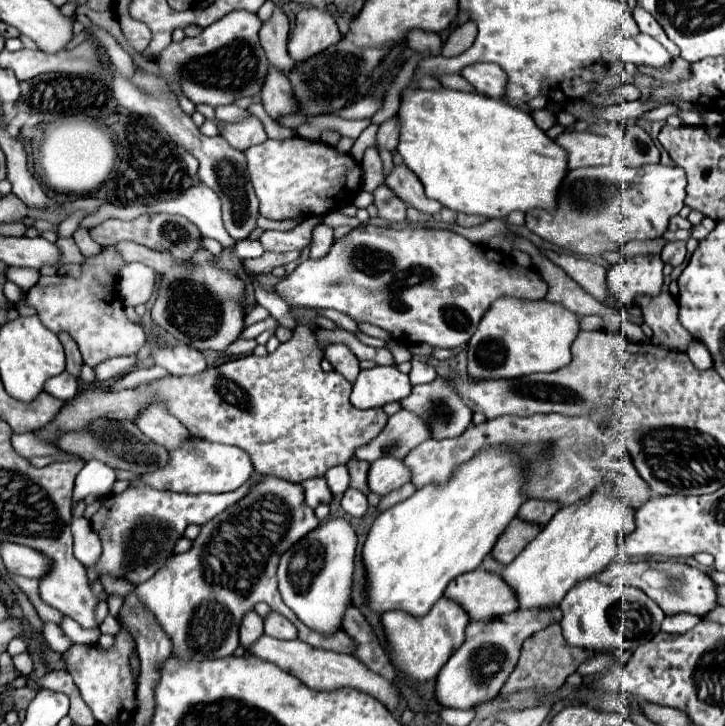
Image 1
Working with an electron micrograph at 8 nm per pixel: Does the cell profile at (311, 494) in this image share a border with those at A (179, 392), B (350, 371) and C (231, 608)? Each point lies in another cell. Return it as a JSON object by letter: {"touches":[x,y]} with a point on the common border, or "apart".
{"A":{"touches":[312,478]},"B":"apart","C":{"touches":[303,493]}}

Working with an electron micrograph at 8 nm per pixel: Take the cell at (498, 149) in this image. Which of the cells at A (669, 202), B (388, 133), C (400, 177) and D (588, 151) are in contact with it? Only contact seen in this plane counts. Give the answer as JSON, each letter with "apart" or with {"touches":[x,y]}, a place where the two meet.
{"A":{"touches":[555,199]},"B":{"touches":[398,129]},"C":{"touches":[422,185]},"D":{"touches":[565,150]}}

